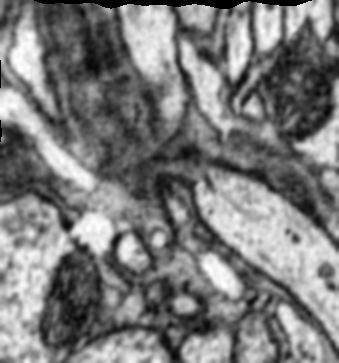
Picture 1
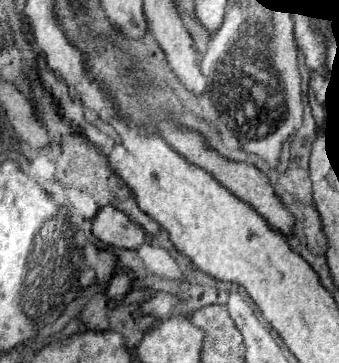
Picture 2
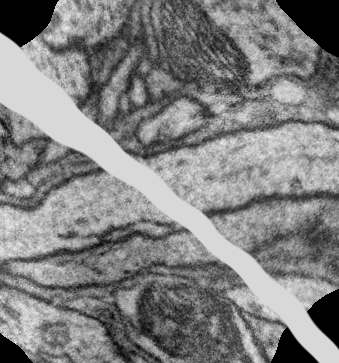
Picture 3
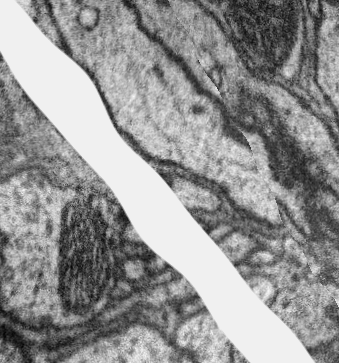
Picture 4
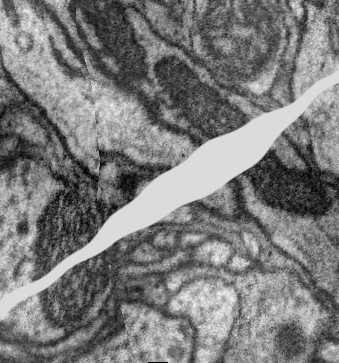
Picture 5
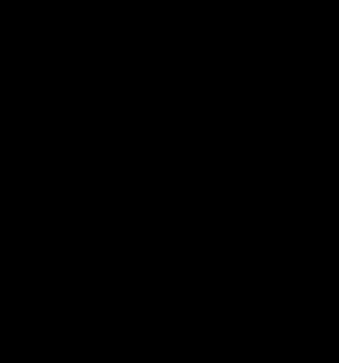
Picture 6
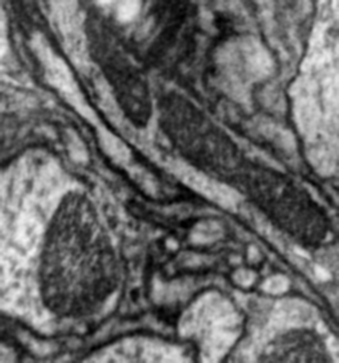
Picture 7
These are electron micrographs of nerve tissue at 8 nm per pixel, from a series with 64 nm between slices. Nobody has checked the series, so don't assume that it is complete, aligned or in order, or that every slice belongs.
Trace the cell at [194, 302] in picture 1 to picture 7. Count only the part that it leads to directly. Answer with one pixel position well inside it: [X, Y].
[275, 283]

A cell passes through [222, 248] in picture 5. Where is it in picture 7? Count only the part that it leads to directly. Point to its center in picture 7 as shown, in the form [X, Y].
[248, 278]

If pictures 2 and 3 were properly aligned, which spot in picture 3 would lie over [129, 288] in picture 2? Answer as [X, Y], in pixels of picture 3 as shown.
[128, 87]

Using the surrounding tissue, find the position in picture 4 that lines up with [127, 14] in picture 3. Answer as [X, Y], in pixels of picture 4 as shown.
[117, 330]

